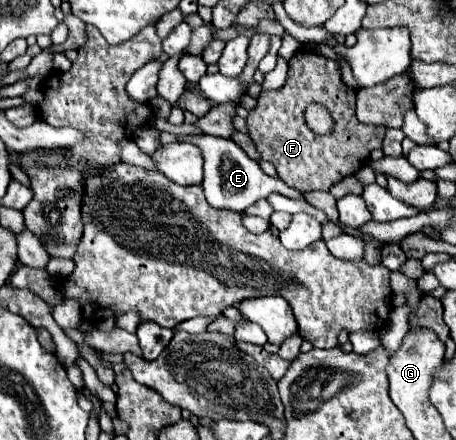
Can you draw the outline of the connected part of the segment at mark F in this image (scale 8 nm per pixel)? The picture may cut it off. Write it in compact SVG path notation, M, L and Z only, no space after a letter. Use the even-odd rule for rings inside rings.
M298 50L288 62L286 84L278 90L262 90L258 104L250 110L246 122L262 160L272 162L290 188L296 188L298 192L328 192L332 184L360 170L368 162L370 152L380 148L384 140L386 128L362 124L354 116L354 104L356 92L342 82L338 62L314 54L312 50ZM312 102L318 102L332 112L332 118L336 120L332 134L318 136L306 126L304 108Z

